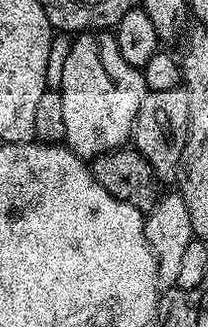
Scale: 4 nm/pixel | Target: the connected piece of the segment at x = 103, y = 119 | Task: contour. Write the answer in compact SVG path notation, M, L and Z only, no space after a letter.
M84 31L72 40L58 91L65 103L65 144L84 159L124 148L132 140L141 103L149 92L143 70L125 63L111 31Z

